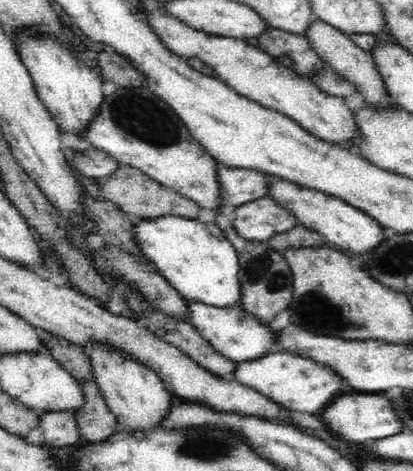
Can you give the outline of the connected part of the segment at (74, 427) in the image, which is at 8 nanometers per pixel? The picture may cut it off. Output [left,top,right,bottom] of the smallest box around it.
[40,412,86,447]

